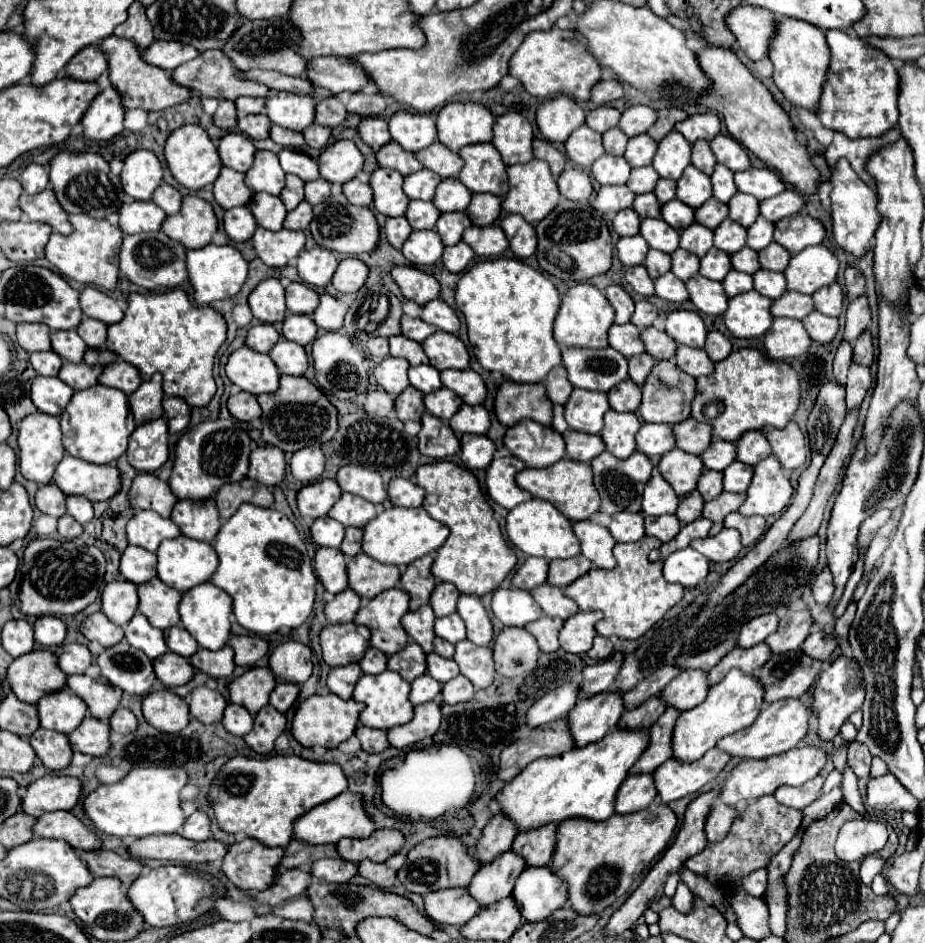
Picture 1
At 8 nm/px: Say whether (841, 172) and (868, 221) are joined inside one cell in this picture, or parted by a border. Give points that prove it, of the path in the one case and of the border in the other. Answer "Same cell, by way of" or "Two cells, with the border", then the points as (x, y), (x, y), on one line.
Same cell, by way of (838, 184)

